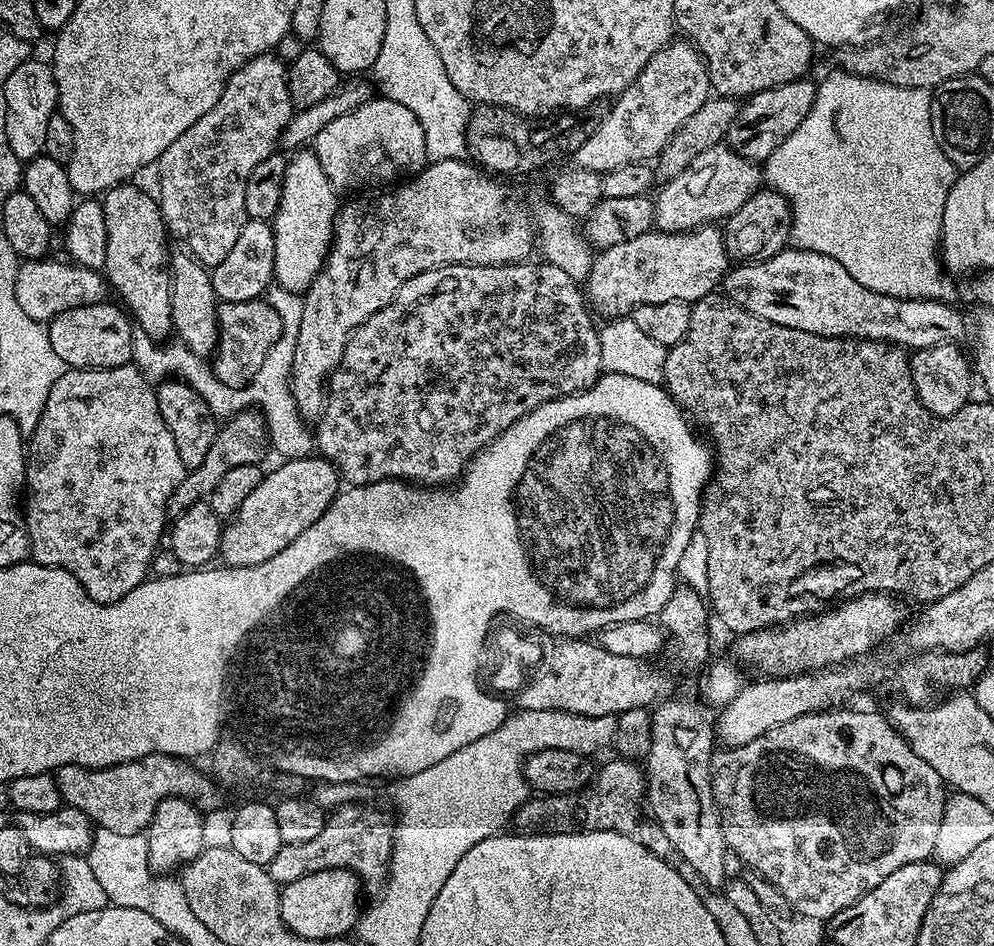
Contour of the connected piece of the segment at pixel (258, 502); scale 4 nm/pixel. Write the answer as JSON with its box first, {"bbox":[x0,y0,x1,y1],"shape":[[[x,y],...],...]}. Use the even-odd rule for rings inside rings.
{"bbox":[218,454,341,568],"shape":[[[311,454],[300,459],[285,459],[281,464],[281,468],[276,468],[273,472],[269,471],[264,475],[262,482],[258,482],[258,486],[254,486],[253,492],[246,497],[246,502],[242,502],[236,515],[223,525],[218,556],[225,565],[234,568],[258,566],[266,562],[266,558],[274,558],[274,554],[286,550],[286,546],[290,546],[290,542],[294,542],[294,538],[298,538],[302,530],[314,526],[314,522],[322,518],[322,514],[332,505],[332,500],[341,491],[340,473],[331,462],[319,455]]]}

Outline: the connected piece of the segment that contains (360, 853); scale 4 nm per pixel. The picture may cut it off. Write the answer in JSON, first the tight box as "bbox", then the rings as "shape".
{"bbox":[266,804,393,894],"shape":[[[342,804],[327,813],[322,831],[310,838],[310,842],[283,844],[278,854],[274,854],[266,867],[268,877],[275,884],[298,882],[298,878],[318,874],[318,870],[345,868],[359,878],[365,893],[376,894],[383,889],[388,878],[388,864],[392,861],[393,821],[368,804]]]}

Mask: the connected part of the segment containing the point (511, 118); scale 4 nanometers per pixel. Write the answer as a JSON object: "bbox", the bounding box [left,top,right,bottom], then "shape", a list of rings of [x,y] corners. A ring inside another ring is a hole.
{"bbox":[466,102,609,174],"shape":[[[597,102],[591,104],[588,108],[582,108],[576,111],[573,111],[571,114],[560,114],[555,118],[549,119],[547,122],[540,122],[540,124],[535,128],[533,121],[529,119],[527,116],[520,116],[516,112],[512,112],[508,108],[503,108],[502,106],[498,106],[497,104],[476,104],[472,109],[472,113],[470,114],[470,118],[468,119],[468,125],[466,126],[466,142],[468,143],[468,156],[471,157],[473,161],[481,169],[487,170],[492,174],[500,174],[496,172],[536,172],[539,168],[544,168],[547,164],[552,164],[555,160],[564,160],[567,158],[575,157],[577,150],[582,146],[582,142],[586,142],[590,138],[590,134],[594,134],[594,130],[598,130],[598,126],[603,122],[606,118],[606,114],[608,113],[609,105],[604,102]]]}

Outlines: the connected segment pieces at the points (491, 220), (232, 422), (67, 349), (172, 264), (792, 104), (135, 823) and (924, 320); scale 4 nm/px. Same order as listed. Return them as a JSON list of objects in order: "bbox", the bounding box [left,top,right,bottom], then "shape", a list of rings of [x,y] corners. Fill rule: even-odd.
[{"bbox":[291,159,536,422],"shape":[[[467,159],[463,160],[438,160],[432,163],[429,163],[427,166],[423,167],[419,172],[415,173],[411,178],[405,179],[403,182],[397,183],[393,190],[393,192],[384,192],[381,194],[381,196],[362,196],[366,194],[360,194],[357,196],[360,196],[357,198],[357,200],[348,200],[339,205],[337,214],[336,214],[336,226],[332,229],[332,247],[328,249],[328,258],[324,261],[324,268],[321,272],[316,275],[314,278],[314,282],[312,285],[309,286],[307,292],[303,293],[303,302],[304,305],[302,306],[302,322],[299,327],[298,331],[298,340],[295,343],[295,349],[294,349],[294,360],[293,360],[293,366],[292,366],[292,372],[291,372],[291,387],[292,392],[294,396],[294,402],[297,403],[297,409],[300,411],[301,416],[304,418],[305,421],[312,422],[319,417],[320,412],[324,409],[324,398],[326,395],[326,381],[332,373],[333,370],[335,370],[338,362],[340,361],[340,358],[342,354],[344,353],[345,346],[348,345],[349,338],[352,337],[352,333],[356,331],[356,328],[363,322],[366,318],[370,318],[375,312],[378,310],[382,310],[382,306],[386,306],[388,303],[391,302],[396,296],[396,291],[401,288],[406,282],[410,282],[410,278],[414,278],[414,274],[422,274],[426,270],[430,270],[431,268],[437,268],[438,266],[442,266],[443,264],[481,264],[482,266],[490,266],[491,264],[519,264],[521,262],[527,261],[529,259],[528,256],[533,252],[536,246],[536,232],[535,229],[532,227],[532,222],[529,218],[529,213],[527,212],[527,209],[525,208],[524,204],[520,204],[516,202],[515,198],[511,196],[510,193],[507,192],[506,189],[503,188],[502,185],[499,184],[499,179],[493,178],[491,175],[485,174],[475,163],[469,162]]]},{"bbox":[168,410,266,514],"shape":[[[243,410],[234,416],[230,416],[219,425],[214,443],[206,453],[202,466],[189,468],[185,471],[182,482],[174,490],[174,494],[168,503],[169,513],[175,514],[194,506],[199,500],[205,499],[218,486],[218,481],[234,466],[246,466],[247,464],[260,464],[264,448],[266,450],[266,429],[264,417],[252,410]]]},{"bbox":[46,302,133,368],"shape":[[[111,302],[78,306],[58,314],[54,319],[47,321],[46,327],[50,334],[50,346],[54,346],[54,354],[62,358],[68,368],[113,368],[129,363],[132,359],[131,332],[133,321],[123,307],[115,308]]]},{"bbox":[168,251,218,358],"shape":[[[173,251],[168,257],[168,277],[172,279],[172,330],[177,341],[183,343],[194,354],[208,358],[216,351],[218,342],[218,303],[212,285],[212,274],[205,268],[198,258],[194,258],[188,251]]]},{"bbox":[726,78,816,162],"shape":[[[805,78],[775,84],[747,97],[739,105],[734,122],[730,122],[730,130],[726,137],[727,147],[732,148],[742,158],[753,162],[763,162],[778,150],[778,146],[787,144],[790,134],[802,126],[806,114],[810,114],[810,106],[816,101],[816,84],[811,79]]]},{"bbox":[54,754,221,834],"shape":[[[157,754],[134,762],[119,764],[113,768],[83,768],[77,764],[67,764],[55,769],[54,775],[58,782],[61,801],[67,807],[82,810],[82,814],[86,814],[93,825],[106,830],[114,830],[114,834],[138,834],[144,832],[148,823],[154,818],[154,810],[158,802],[171,796],[181,796],[182,799],[188,800],[201,810],[219,806],[221,789],[207,775],[204,777],[192,764],[195,763],[179,756]]]},{"bbox":[722,246,970,350],"shape":[[[795,246],[784,248],[765,260],[740,262],[729,267],[722,285],[723,295],[739,308],[745,308],[758,318],[778,322],[778,326],[790,326],[794,330],[806,330],[819,336],[847,336],[853,340],[885,340],[887,344],[899,344],[905,350],[929,348],[939,344],[956,344],[970,328],[964,325],[964,316],[953,305],[941,300],[903,300],[890,294],[878,294],[866,290],[862,282],[850,278],[842,262],[834,262],[826,254],[814,250],[802,250]]]}]

